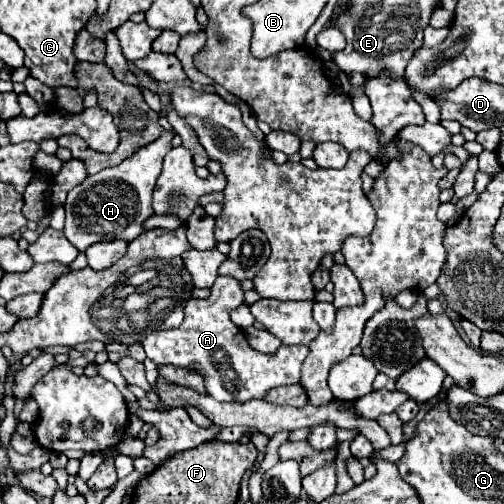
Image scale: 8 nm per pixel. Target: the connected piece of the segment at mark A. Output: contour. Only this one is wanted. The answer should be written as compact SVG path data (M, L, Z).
M219 276L211 288L211 296L205 300L195 300L189 298L185 306L185 320L181 322L179 328L165 330L165 332L151 332L147 334L141 344L145 348L147 358L151 358L155 364L173 364L181 368L191 368L199 372L205 380L205 390L211 398L217 402L247 402L247 400L263 400L271 388L285 386L285 384L295 384L301 380L301 364L307 356L307 346L281 346L275 354L261 354L253 350L239 326L233 324L231 320L231 310L239 308L245 304L243 288L239 280L231 276Z

